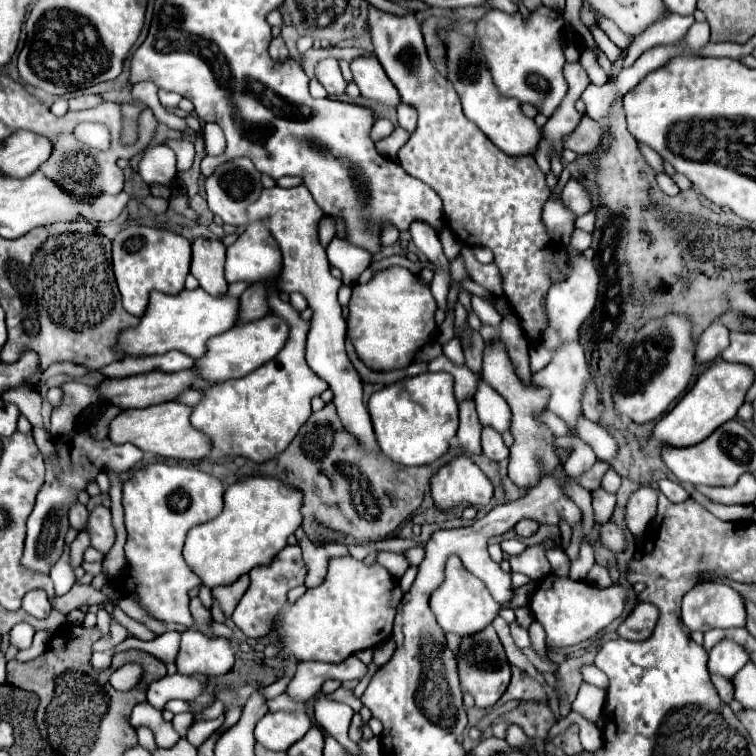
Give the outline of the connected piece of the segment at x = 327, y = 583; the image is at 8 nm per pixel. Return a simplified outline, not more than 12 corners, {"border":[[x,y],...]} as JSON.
{"border":[[330,558],[284,610],[298,660],[342,662],[390,638],[402,594],[380,564]]}

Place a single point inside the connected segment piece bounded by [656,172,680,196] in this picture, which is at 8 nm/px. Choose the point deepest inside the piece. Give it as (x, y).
(665, 182)

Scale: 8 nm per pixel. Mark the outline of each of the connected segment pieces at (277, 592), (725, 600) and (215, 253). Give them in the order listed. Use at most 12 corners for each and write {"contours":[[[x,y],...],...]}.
{"contours":[[[286,546],[250,572],[250,588],[232,620],[262,638],[304,584],[300,546]],[[704,580],[682,600],[690,632],[746,626],[742,596]],[[220,240],[192,242],[190,272],[212,296],[226,294]]]}

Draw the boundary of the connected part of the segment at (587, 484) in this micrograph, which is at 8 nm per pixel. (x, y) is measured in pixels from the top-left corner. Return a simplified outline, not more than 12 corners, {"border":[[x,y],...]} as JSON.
{"border":[[596,462],[580,478],[572,478],[576,484],[596,490],[602,476],[610,466]]}

